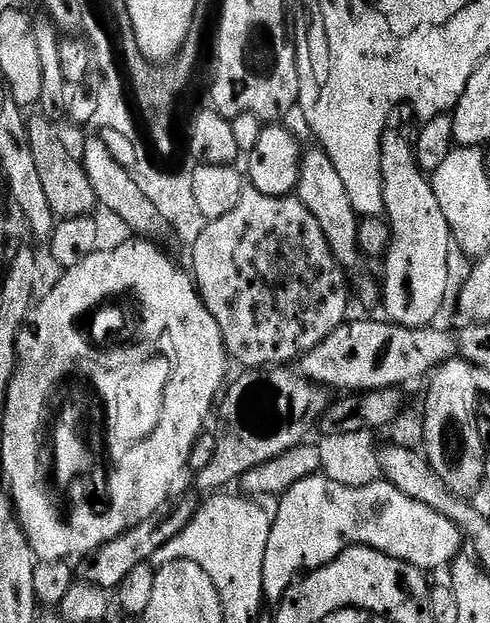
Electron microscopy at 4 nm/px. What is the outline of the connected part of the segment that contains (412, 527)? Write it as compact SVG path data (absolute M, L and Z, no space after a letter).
M324 477L298 480L274 510L266 564L262 564L262 588L269 603L281 602L302 572L330 565L349 546L368 546L421 572L451 567L461 557L460 549L466 546L464 533L434 508L426 508L426 504L398 492L391 482L347 486Z

